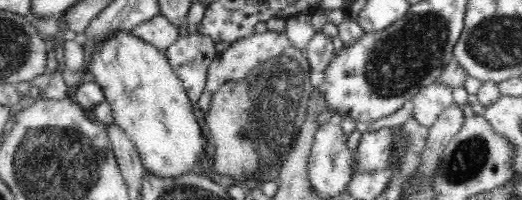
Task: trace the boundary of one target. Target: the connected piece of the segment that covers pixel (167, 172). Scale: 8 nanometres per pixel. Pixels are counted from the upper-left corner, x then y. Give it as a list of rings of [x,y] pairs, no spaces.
[[[121,31],[103,44],[96,45],[90,73],[95,76],[94,83],[103,89],[106,101],[111,105],[114,122],[135,145],[147,172],[159,178],[179,178],[187,173],[199,171],[201,157],[204,157],[203,151],[210,137],[201,127],[201,122],[195,114],[195,105],[189,100],[164,51],[159,51],[155,45],[133,36],[131,31]]]

